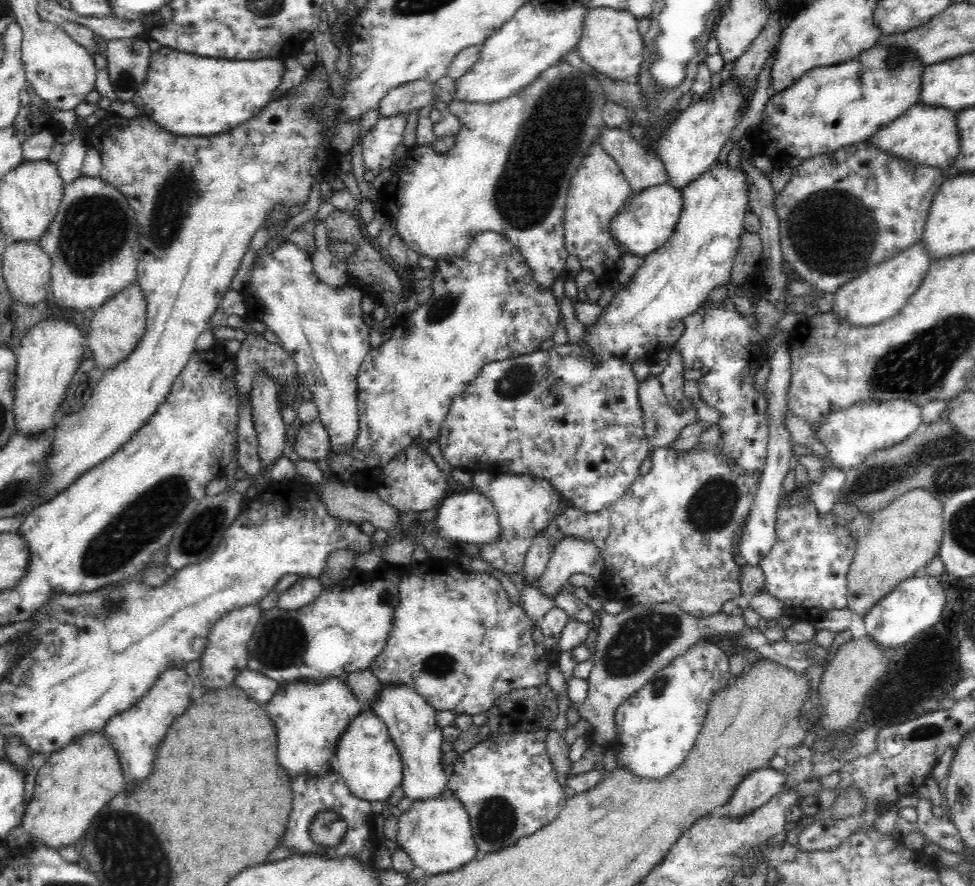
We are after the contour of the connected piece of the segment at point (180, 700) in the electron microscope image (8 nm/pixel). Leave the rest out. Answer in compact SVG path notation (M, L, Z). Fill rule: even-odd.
M184 668L166 669L159 674L158 680L136 704L132 705L132 708L112 716L101 731L117 753L123 776L128 784L134 784L134 780L142 780L142 776L150 772L150 764L154 764L154 748L158 748L158 740L166 736L166 728L170 728L170 720L174 720L178 712L186 712L186 704L190 704L190 692L194 686L192 681Z

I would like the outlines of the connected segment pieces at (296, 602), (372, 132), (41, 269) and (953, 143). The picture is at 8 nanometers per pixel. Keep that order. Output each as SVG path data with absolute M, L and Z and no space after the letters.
M297 575L296 582L284 592L279 593L277 606L294 609L306 606L317 598L322 588L319 578Z
M403 113L380 116L376 124L365 132L362 150L366 169L379 174L389 168L396 146L403 140L406 118Z
M39 240L8 245L4 251L2 268L8 293L18 304L30 306L49 295L50 258L42 251Z
M922 102L914 103L890 124L878 129L870 138L871 144L897 156L923 166L948 169L959 156L959 131L955 124L956 112Z

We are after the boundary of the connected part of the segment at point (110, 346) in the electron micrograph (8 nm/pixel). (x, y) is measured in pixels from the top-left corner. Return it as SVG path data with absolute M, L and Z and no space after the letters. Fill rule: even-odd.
M136 279L118 292L118 295L106 300L106 303L102 304L97 312L94 312L92 320L85 325L86 345L92 351L96 366L108 371L122 363L140 342L146 328L146 321L146 297Z

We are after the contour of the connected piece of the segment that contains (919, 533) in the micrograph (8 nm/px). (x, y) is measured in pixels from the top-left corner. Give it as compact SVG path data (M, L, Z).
M926 489L911 490L881 508L869 521L866 536L856 541L854 556L846 572L847 607L863 618L898 583L916 575L934 558L942 536L943 502Z

